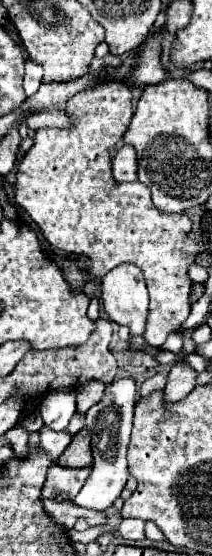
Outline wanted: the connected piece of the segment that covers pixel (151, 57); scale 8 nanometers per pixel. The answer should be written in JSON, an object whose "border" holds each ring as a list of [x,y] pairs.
{"border":[[[158,30],[154,36],[148,36],[140,46],[136,68],[132,70],[134,84],[158,84],[168,78],[166,70],[160,66],[160,36],[162,30]]]}

